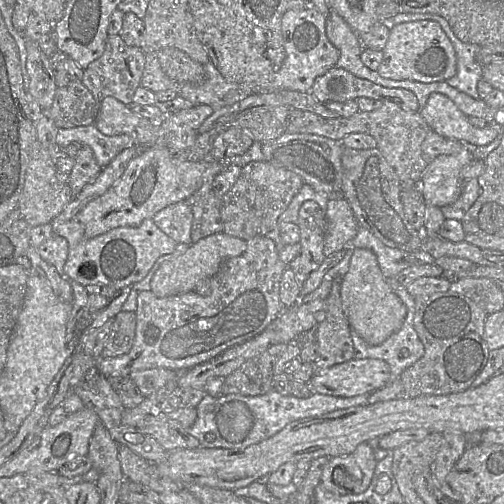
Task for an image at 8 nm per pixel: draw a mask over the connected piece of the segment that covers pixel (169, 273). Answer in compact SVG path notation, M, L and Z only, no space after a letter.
M223 231L202 238L192 243L185 253L159 267L151 281L151 291L158 298L196 291L198 286L218 271L225 260L241 255L246 247L246 240L230 236Z

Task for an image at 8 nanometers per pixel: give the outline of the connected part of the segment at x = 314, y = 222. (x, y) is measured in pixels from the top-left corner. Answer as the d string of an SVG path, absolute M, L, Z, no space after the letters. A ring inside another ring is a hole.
M305 201L299 208L295 224L299 227L300 252L287 266L302 285L326 257L323 252L326 233L325 214L317 202Z

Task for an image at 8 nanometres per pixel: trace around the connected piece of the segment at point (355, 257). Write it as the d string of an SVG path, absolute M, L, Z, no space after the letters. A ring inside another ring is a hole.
M354 249L349 268L341 280L340 295L351 330L372 346L383 343L403 325L407 308L389 285L375 254L369 249Z

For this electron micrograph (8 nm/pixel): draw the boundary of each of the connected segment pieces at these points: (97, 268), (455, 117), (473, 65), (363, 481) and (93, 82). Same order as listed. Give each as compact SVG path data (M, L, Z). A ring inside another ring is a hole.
M153 218L139 226L114 228L91 239L85 237L85 227L75 219L52 225L52 233L65 238L69 244L65 278L84 287L112 286L117 290L132 287L146 277L161 256L174 252L178 245L155 225Z
M440 93L430 94L419 113L432 131L469 147L488 145L502 131L502 125L485 129L474 127L455 103Z
M436 15L438 22L452 43L457 57L456 74L446 82L457 90L471 96L474 99L480 100L477 91L477 84L482 79L483 65L476 60L477 52L481 46L475 44L463 43L454 34L448 22L441 16Z
M363 442L348 455L329 457L320 485L340 495L363 493L371 484L377 462L377 442Z
M108 35L104 53L84 70L82 83L98 101L113 97L131 106L134 93L140 86L145 58L146 53L141 47L128 46L119 35Z

